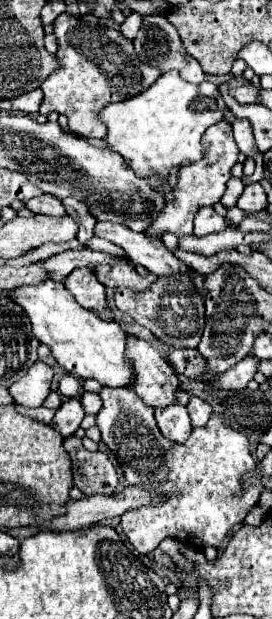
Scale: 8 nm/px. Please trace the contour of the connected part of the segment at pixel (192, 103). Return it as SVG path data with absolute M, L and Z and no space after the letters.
M168 71L160 75L160 79L144 93L108 105L100 117L108 127L106 141L110 149L120 153L126 165L132 167L138 177L148 178L153 189L160 182L166 183L163 192L167 203L174 198L167 184L170 169L182 167L186 161L202 159L206 151L202 145L202 135L210 125L222 121L226 111L228 107L224 97L214 83L188 83L178 71Z

